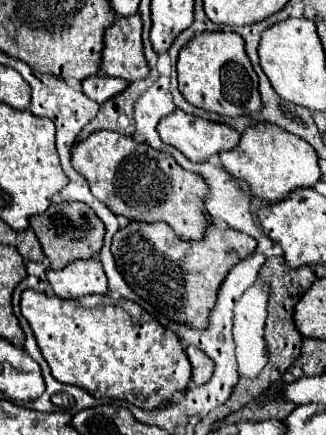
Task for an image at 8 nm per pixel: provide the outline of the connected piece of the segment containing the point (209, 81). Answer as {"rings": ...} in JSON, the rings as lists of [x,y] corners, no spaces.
{"rings":[[[202,31],[182,45],[178,55],[182,95],[196,107],[220,115],[252,115],[260,111],[258,75],[244,51],[244,39],[234,31]]]}

